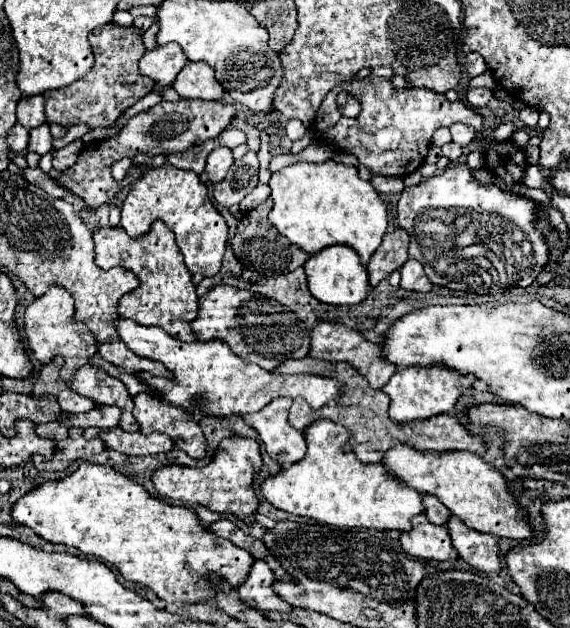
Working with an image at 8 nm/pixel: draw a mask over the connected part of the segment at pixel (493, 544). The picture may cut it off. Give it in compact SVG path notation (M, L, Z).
M453 516L447 522L447 530L451 534L455 550L473 570L485 572L485 574L499 574L501 560L499 560L497 536L477 532Z

